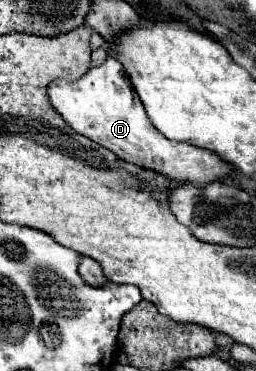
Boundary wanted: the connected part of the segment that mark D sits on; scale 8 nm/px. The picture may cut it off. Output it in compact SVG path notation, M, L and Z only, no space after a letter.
M108 57L98 67L90 67L88 73L78 79L58 77L50 81L48 97L52 107L76 133L100 143L128 163L154 169L176 181L192 181L196 185L212 183L230 173L230 165L218 159L216 153L166 139L150 123L138 93L132 89L128 75L124 73L122 63L114 57Z

